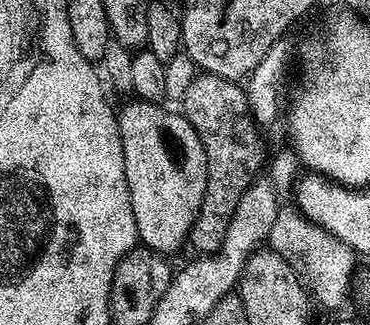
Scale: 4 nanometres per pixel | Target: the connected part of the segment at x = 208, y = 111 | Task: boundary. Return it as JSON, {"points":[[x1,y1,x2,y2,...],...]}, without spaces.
{"points":[[200,71,195,75,184,89,182,112,206,151,208,174,202,207,192,224,190,245,197,249,197,254,211,255,219,253,242,195,253,188,252,173,265,168,266,156,264,137,260,134,263,132,252,116,247,92,237,82,213,73]]}

